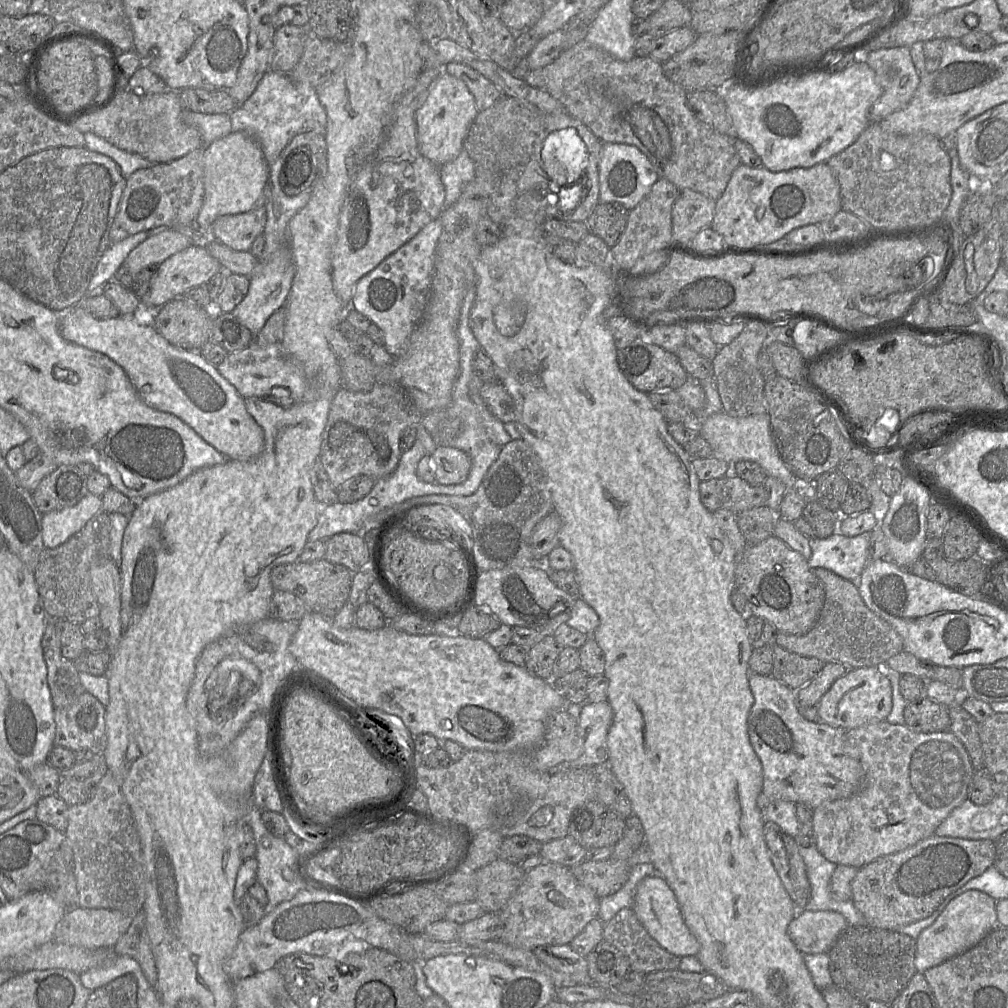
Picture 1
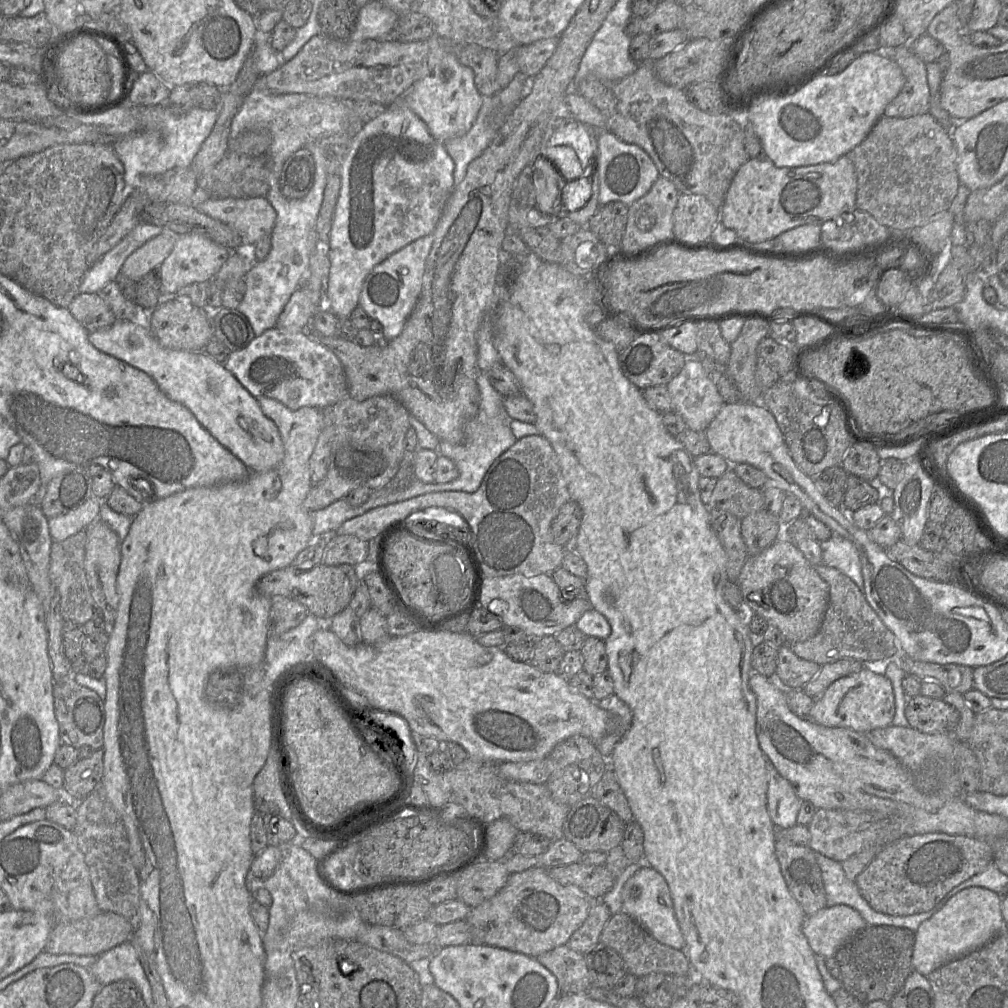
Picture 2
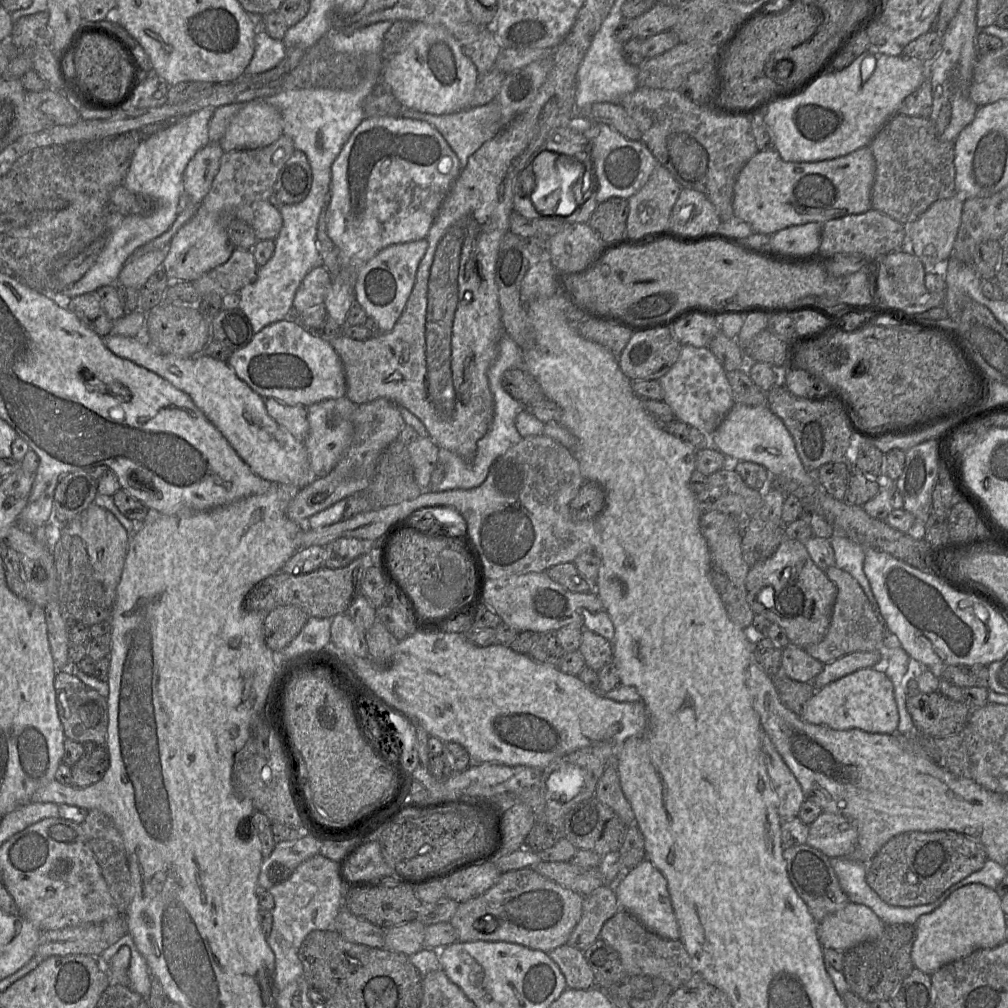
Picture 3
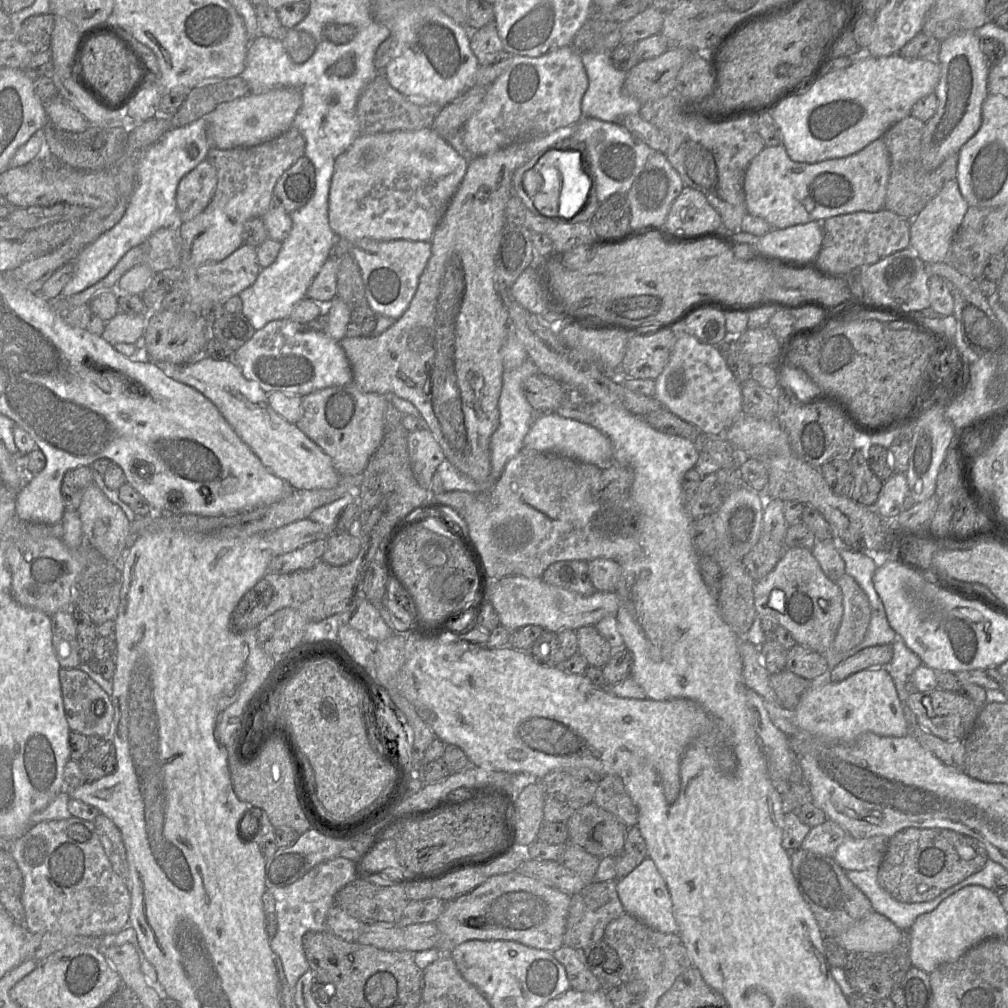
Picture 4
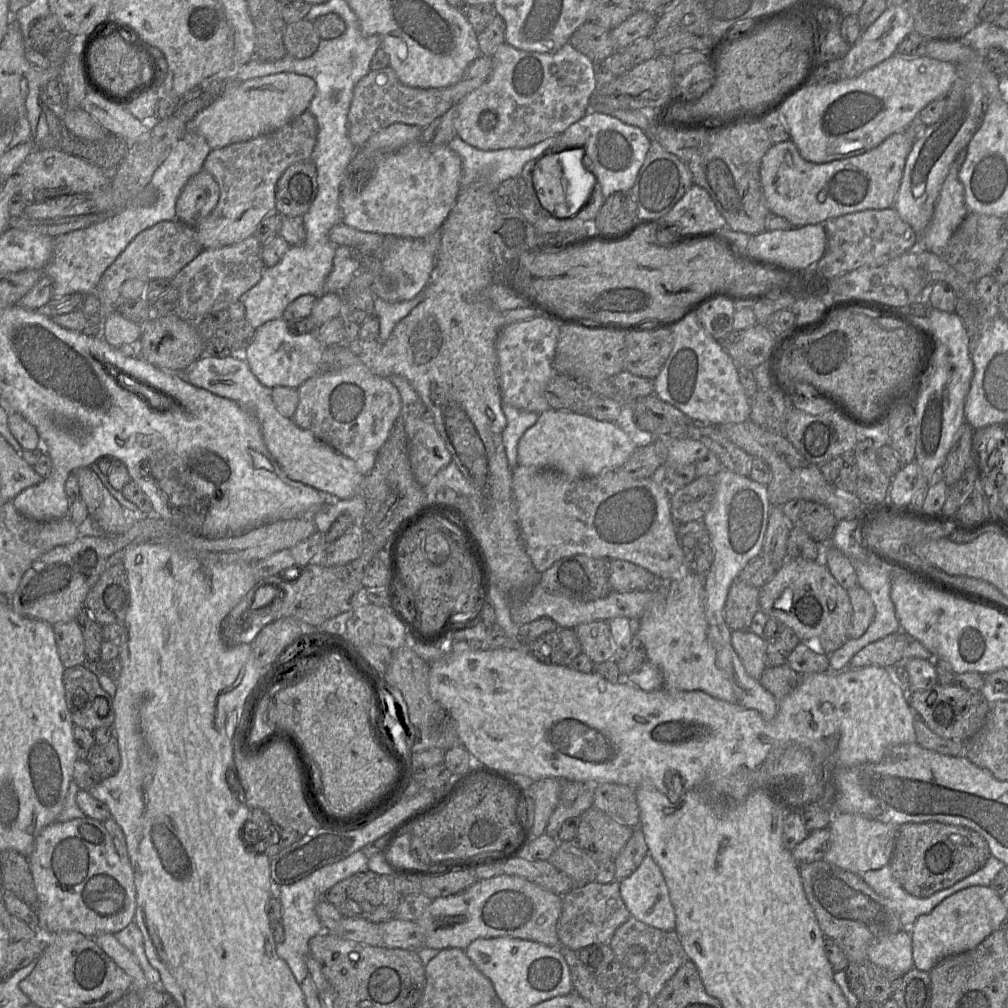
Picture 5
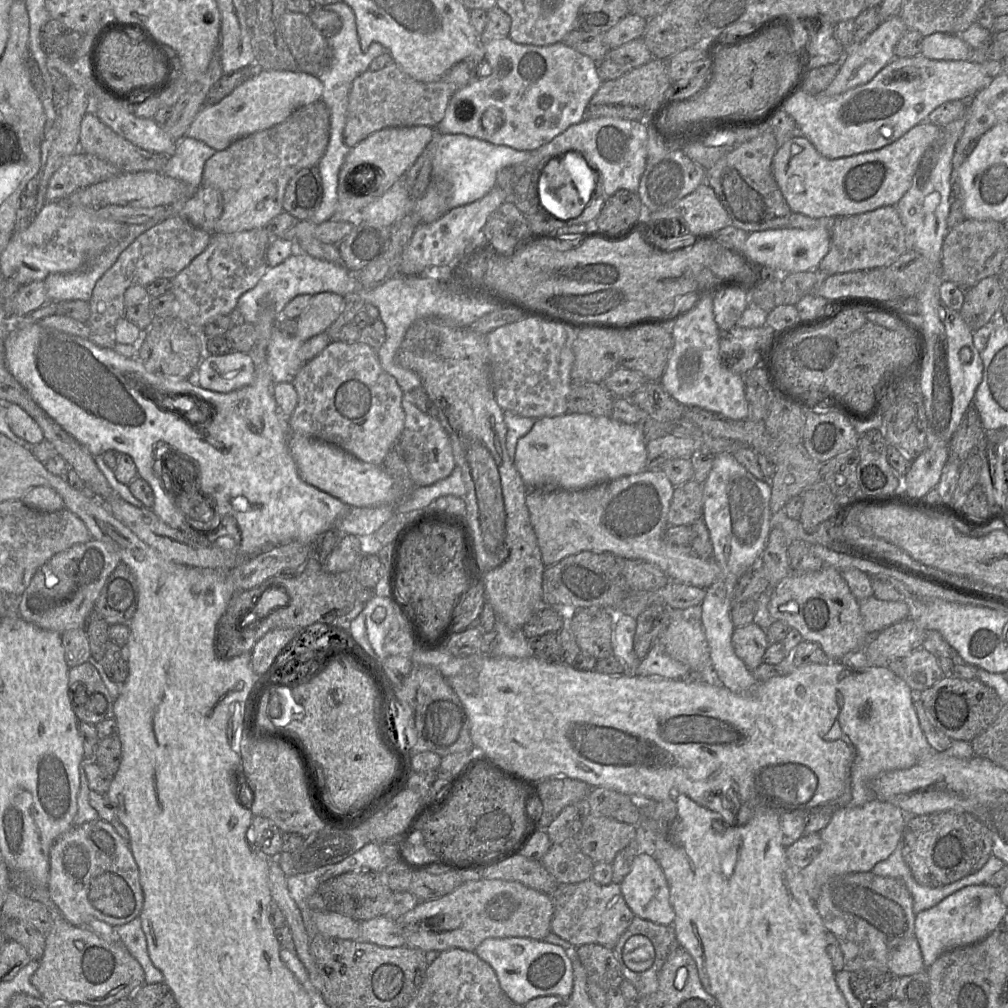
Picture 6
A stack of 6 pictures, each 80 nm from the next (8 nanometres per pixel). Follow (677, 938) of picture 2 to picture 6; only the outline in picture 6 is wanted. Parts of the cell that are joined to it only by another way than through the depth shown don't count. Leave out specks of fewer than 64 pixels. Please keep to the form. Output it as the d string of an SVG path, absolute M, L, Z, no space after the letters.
M642 852L633 861L630 872L620 883L623 897L635 916L660 925L673 925L675 910L670 903L670 889L665 874L654 856Z

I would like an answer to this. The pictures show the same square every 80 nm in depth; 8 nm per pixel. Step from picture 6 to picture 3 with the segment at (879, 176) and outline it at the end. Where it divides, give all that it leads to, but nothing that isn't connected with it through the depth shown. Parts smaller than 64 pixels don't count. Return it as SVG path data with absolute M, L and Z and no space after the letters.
M869 146L845 156L817 162L785 162L777 150L758 151L739 172L733 190L734 216L748 223L754 233L773 235L794 225L824 224L831 219L861 214L872 209L871 194L876 162Z

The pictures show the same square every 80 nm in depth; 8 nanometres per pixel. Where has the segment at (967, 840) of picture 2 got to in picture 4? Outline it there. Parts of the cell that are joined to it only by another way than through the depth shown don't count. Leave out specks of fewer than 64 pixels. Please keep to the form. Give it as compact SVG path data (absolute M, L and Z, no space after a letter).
M909 827L888 840L878 867L878 883L895 900L902 903L921 903L933 900L945 890L980 872L988 860L984 845L977 839L949 829Z

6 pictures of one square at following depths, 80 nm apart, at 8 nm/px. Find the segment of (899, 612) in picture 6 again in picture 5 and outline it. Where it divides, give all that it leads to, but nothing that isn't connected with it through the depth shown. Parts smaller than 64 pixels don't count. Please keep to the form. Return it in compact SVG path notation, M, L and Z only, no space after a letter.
M856 585L847 591L853 610L850 639L858 639L872 623L875 616L875 605L870 594L861 586Z

